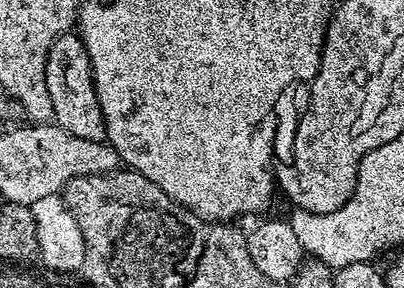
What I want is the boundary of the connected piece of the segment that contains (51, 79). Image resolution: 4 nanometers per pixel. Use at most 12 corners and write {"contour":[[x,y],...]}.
{"contour":[[76,31],[51,42],[45,77],[55,123],[105,140],[93,67]]}

